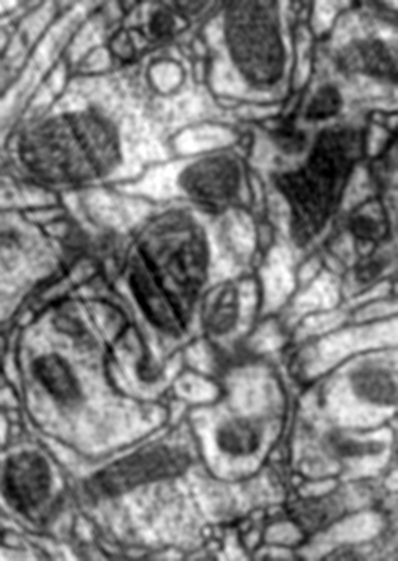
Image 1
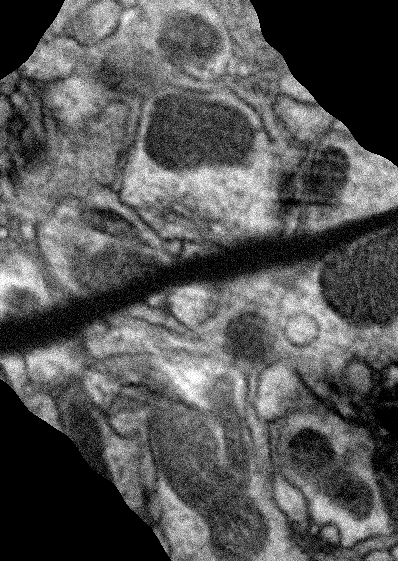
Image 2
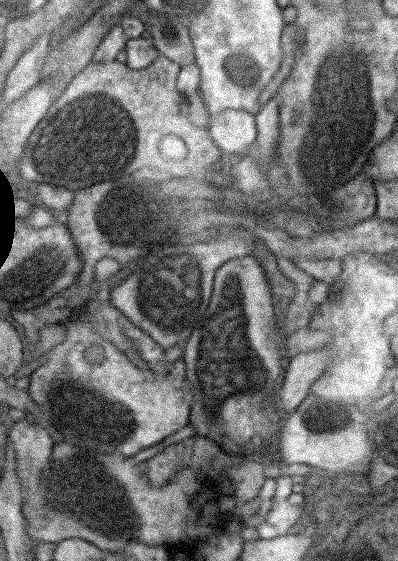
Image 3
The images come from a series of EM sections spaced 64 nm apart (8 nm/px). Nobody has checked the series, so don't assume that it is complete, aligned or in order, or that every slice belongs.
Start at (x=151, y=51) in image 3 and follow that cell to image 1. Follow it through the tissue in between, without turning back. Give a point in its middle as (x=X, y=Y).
(x=121, y=47)

